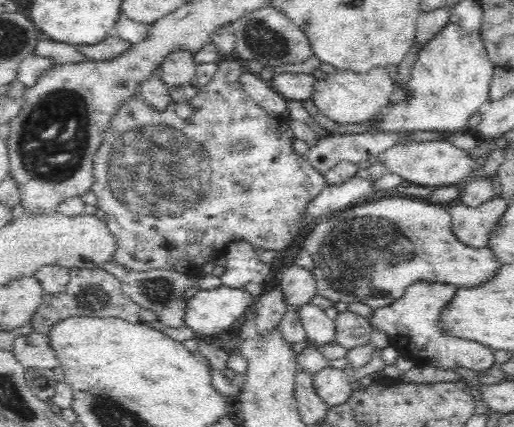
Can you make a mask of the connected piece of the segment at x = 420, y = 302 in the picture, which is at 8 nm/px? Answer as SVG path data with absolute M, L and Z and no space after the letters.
M421 281L411 285L404 297L387 306L374 307L370 317L372 328L383 331L389 338L390 346L400 351L400 355L412 359L417 365L439 367L443 371L465 367L475 373L483 373L495 365L494 349L475 341L458 339L444 333L441 315L455 298L458 289L445 283Z

